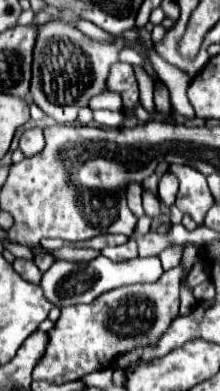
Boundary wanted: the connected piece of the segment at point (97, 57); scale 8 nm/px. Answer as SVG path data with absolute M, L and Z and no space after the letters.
M44 23L40 25L40 37L34 49L32 63L32 85L30 93L34 103L54 121L58 123L74 123L78 119L78 111L88 107L94 95L108 91L106 79L110 75L110 67L118 63L118 55L124 47L140 45L140 31L130 29L118 35L112 43L94 41L82 35L78 29L64 23Z

